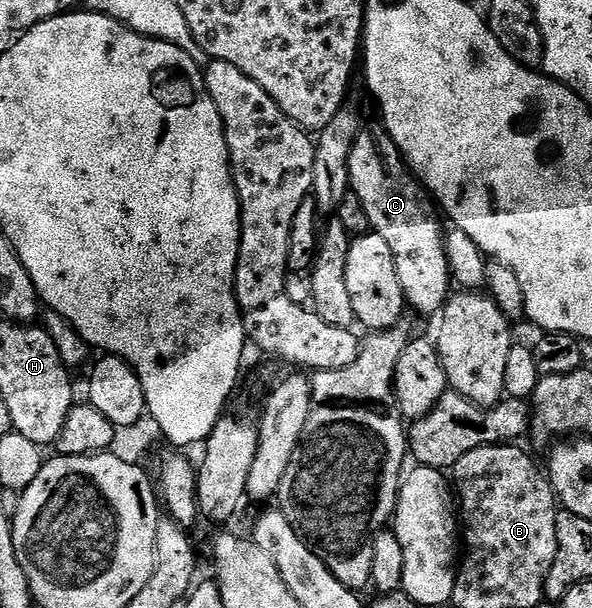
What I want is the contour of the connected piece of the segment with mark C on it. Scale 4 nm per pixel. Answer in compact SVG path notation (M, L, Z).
M366 124L354 139L350 151L349 187L352 193L359 195L363 211L367 211L370 230L383 235L387 247L391 247L395 255L395 271L399 271L399 283L403 283L408 308L425 317L436 318L451 296L446 230L441 229L442 218L432 196L413 176L389 132L380 124Z

